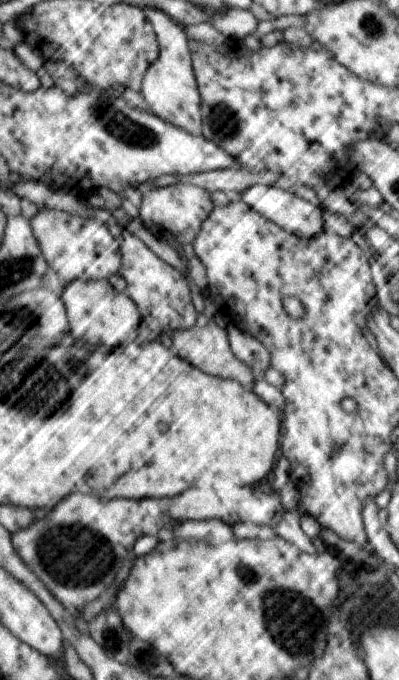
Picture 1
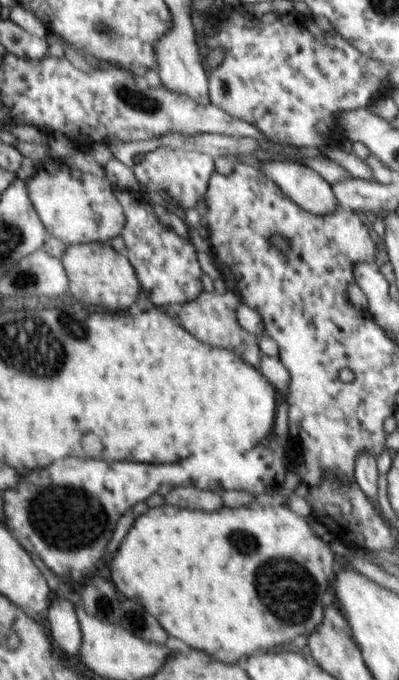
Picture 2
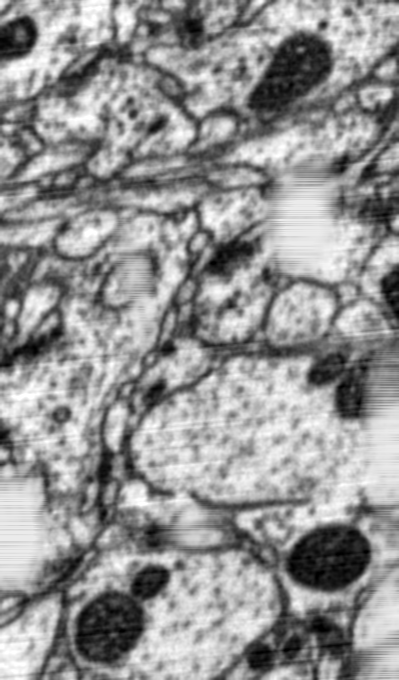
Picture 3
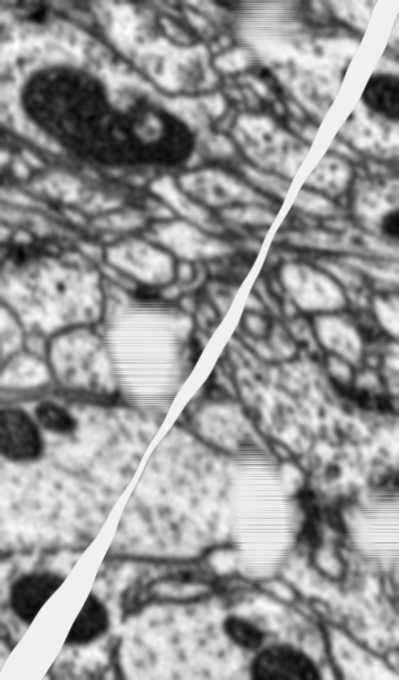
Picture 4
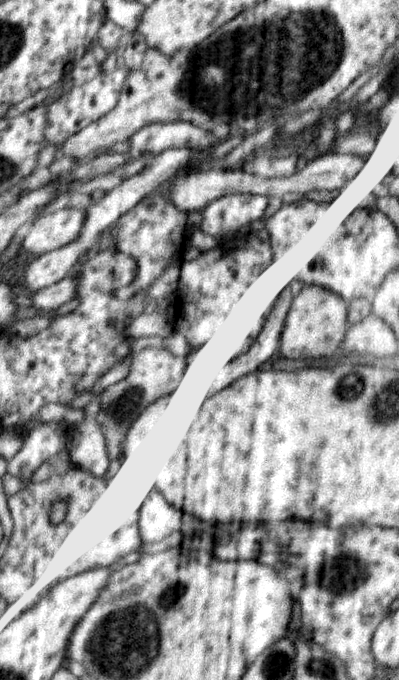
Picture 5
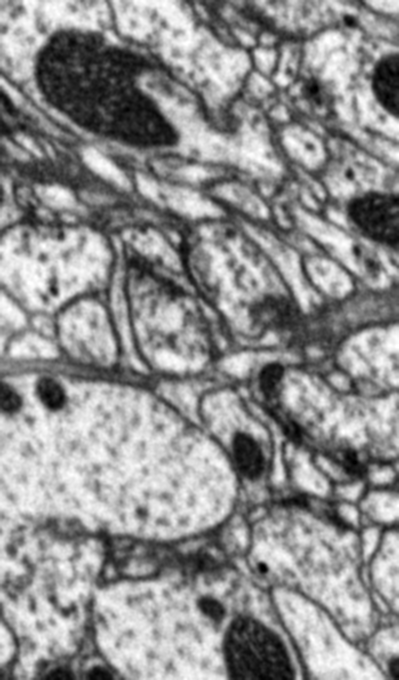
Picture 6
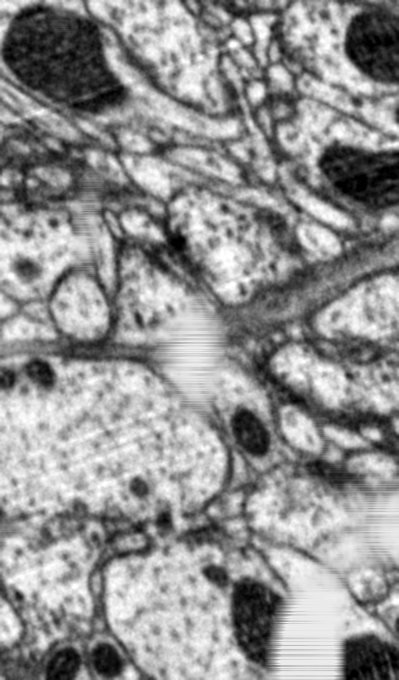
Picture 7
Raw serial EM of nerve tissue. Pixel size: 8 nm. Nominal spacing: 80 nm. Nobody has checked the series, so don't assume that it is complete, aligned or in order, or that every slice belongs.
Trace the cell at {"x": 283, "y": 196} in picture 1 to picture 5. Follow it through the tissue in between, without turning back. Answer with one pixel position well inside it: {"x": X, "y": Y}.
{"x": 53, "y": 231}

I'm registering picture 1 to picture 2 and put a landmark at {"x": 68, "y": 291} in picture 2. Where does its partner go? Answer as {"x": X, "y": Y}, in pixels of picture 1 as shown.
{"x": 67, "y": 330}

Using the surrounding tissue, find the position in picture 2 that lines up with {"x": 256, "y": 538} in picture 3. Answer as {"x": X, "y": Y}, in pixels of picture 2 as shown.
{"x": 138, "y": 500}

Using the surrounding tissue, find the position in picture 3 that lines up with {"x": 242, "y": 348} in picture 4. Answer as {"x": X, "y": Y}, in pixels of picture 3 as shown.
{"x": 153, "y": 297}

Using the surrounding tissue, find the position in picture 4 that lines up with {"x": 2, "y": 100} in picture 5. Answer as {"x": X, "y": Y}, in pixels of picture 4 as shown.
{"x": 381, "y": 155}

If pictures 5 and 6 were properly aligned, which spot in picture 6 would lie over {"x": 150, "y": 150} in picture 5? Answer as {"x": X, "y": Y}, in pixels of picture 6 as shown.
{"x": 235, "y": 187}

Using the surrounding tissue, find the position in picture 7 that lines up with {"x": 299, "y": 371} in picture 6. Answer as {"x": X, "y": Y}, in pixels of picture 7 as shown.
{"x": 293, "y": 336}

